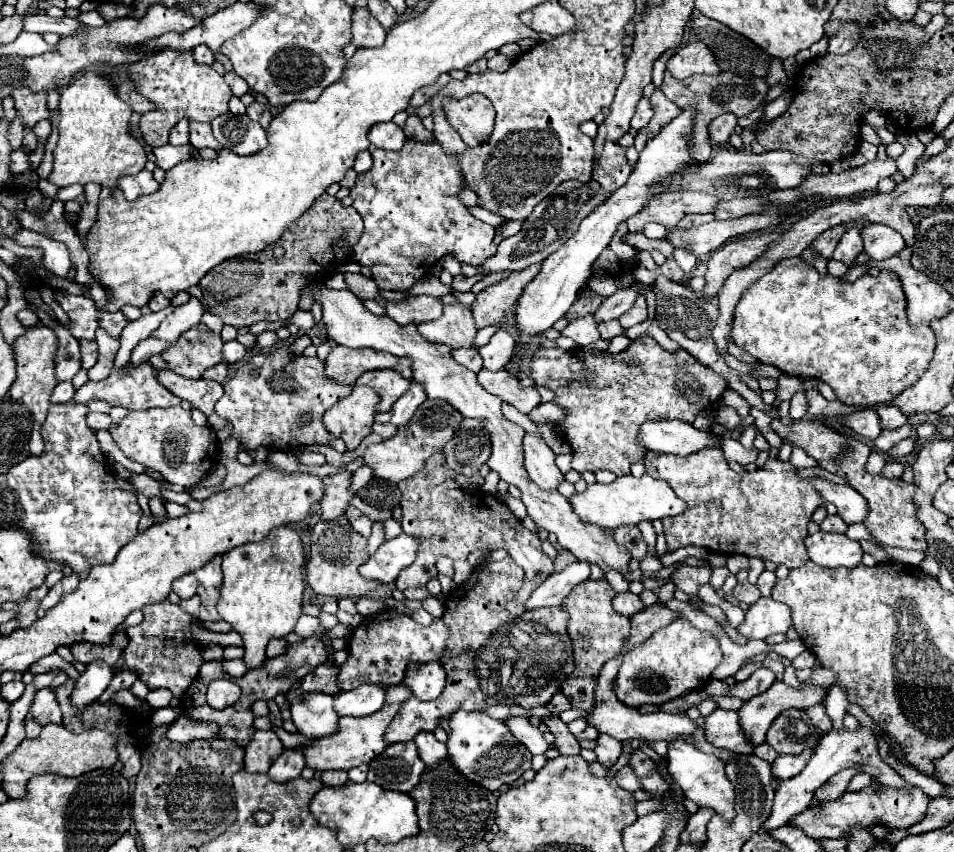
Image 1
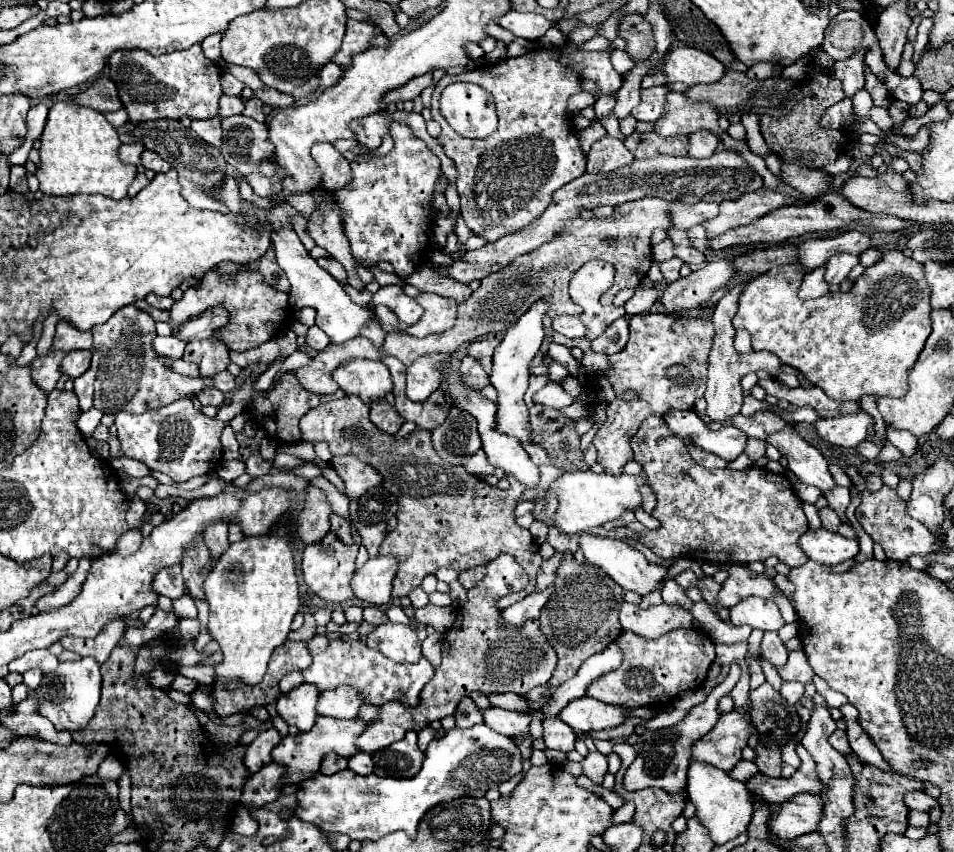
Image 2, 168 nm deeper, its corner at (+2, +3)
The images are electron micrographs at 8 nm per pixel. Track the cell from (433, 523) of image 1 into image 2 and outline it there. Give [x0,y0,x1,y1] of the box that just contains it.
[300,396,542,610]

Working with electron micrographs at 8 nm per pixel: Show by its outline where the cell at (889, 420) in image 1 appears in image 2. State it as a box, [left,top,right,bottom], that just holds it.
[886,424,918,456]

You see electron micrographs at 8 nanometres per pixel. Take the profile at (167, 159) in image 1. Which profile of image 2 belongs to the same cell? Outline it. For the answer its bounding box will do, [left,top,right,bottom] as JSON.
[142,150,172,172]

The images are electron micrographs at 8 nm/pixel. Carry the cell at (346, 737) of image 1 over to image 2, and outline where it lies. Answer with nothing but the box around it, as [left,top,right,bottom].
[274,716,370,784]

